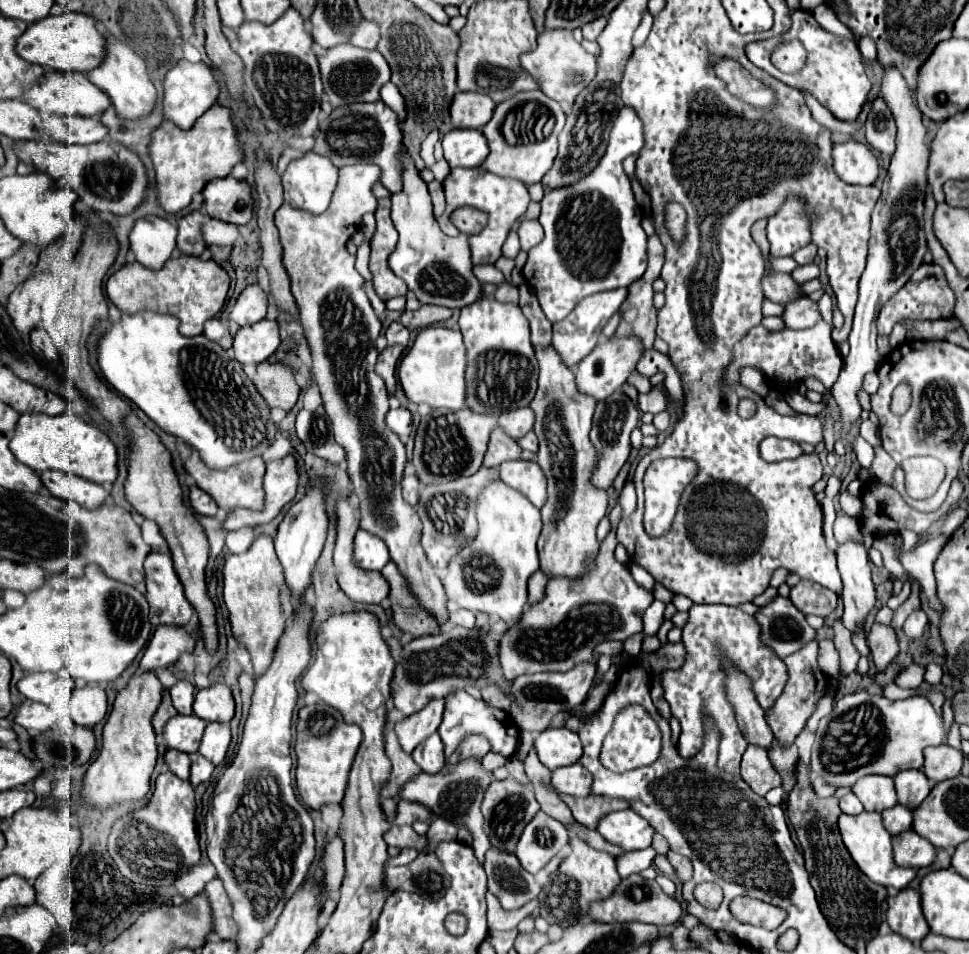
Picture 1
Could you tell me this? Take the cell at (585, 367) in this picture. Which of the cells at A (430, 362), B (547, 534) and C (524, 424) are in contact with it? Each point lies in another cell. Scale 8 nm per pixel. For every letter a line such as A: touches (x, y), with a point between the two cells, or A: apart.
A: apart
B: touches (582, 392)
C: apart

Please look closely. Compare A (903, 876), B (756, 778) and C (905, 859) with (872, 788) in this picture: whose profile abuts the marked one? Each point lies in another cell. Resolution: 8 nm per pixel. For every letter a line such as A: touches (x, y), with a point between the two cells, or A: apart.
A: touches (872, 811)
B: apart
C: apart

